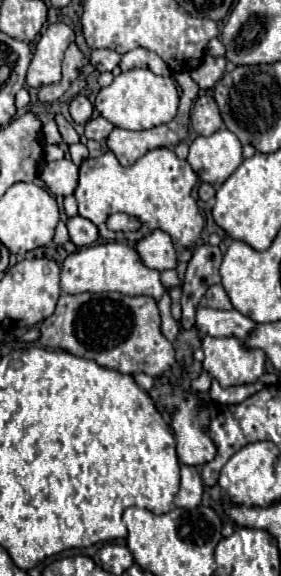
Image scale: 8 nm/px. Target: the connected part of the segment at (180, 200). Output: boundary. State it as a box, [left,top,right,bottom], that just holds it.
[75,148,205,248]

